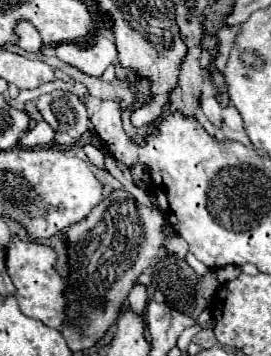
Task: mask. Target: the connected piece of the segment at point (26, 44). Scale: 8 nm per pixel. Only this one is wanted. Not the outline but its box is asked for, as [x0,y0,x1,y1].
[16,22,42,54]

